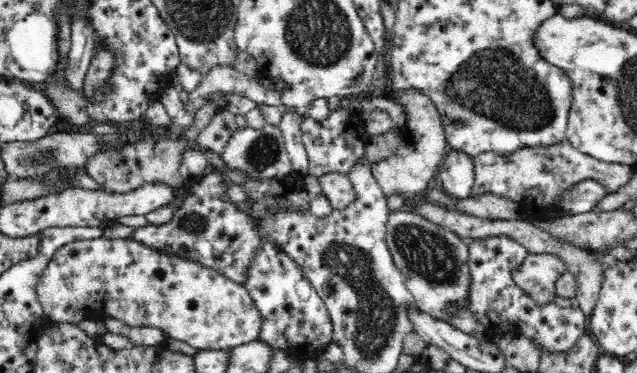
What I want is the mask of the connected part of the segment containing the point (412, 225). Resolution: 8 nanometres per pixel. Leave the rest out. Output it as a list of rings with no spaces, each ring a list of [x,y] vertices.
[[[410,210],[394,211],[386,223],[385,243],[396,267],[406,277],[404,285],[415,300],[415,305],[438,320],[447,320],[461,332],[475,338],[486,338],[487,332],[470,311],[448,317],[448,304],[468,304],[468,247],[455,232],[422,218]]]

